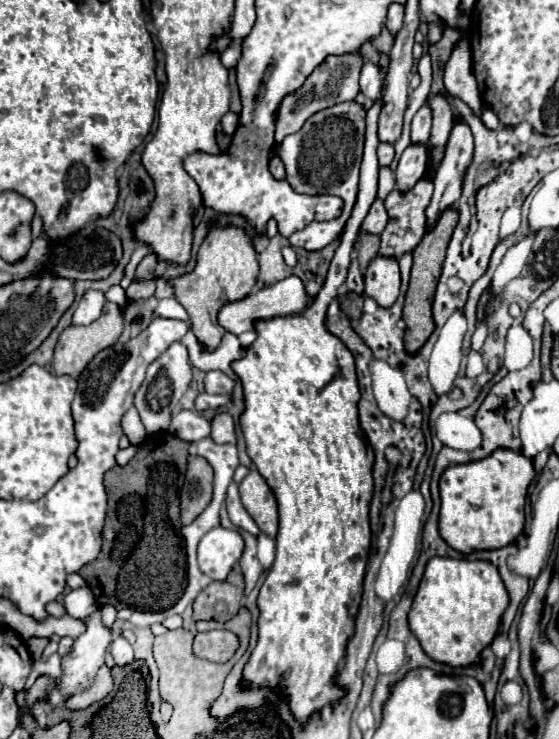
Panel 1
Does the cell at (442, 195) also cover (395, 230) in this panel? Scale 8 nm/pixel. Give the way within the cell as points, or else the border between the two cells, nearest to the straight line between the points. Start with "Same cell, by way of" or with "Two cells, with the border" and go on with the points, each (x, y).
Two cells, with the border (426, 233), (425, 210), (428, 208), (429, 202), (431, 201), (431, 196), (433, 195), (434, 186), (432, 183), (432, 179)

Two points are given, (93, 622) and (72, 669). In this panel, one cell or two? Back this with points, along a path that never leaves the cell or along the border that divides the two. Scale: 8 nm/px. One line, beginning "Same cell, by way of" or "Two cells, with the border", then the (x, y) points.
Same cell, by way of (79, 662)

